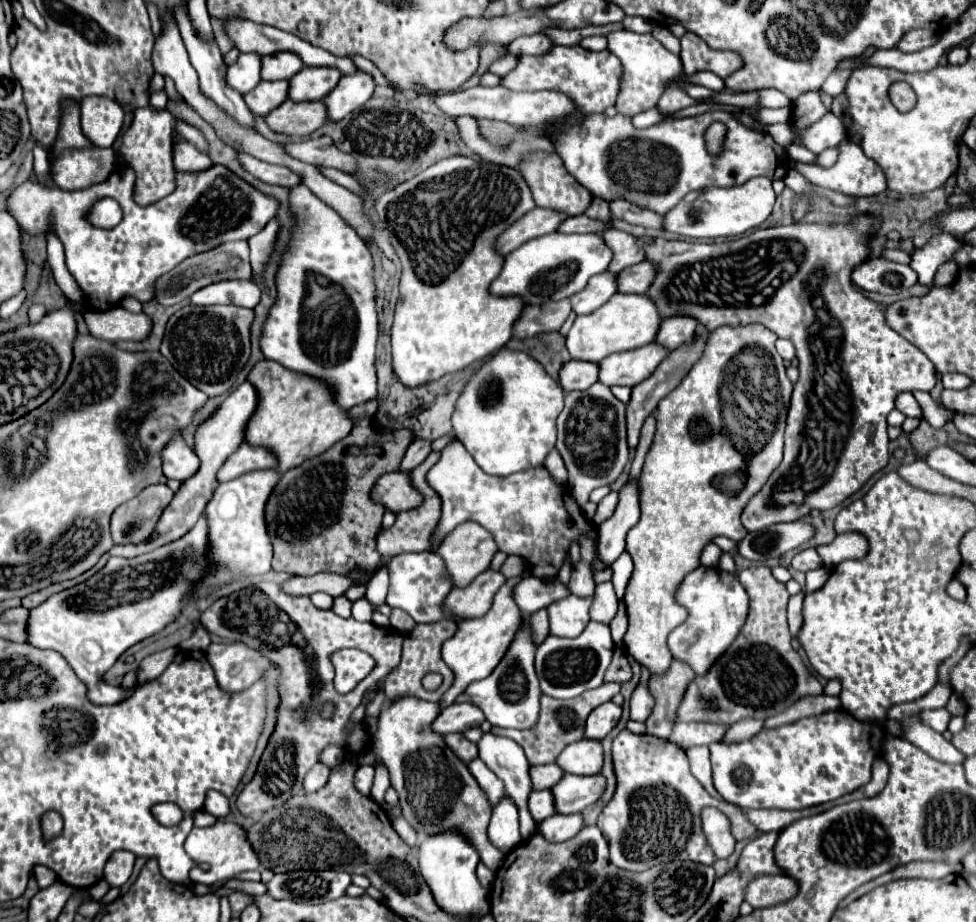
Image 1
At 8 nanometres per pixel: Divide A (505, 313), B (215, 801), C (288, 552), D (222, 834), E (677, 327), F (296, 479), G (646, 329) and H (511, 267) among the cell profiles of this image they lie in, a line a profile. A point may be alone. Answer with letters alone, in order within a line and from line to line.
A
B
C F
D
E
G
H

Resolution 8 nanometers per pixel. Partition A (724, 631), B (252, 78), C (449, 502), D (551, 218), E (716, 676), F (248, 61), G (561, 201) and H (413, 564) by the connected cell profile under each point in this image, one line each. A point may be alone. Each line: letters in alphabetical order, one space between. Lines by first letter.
A
B F
C
D
E
G
H

